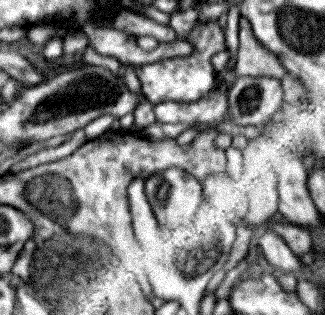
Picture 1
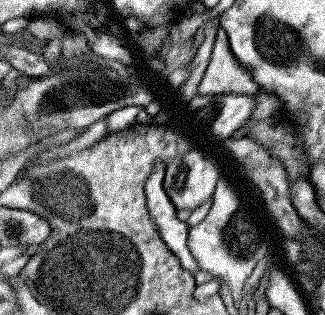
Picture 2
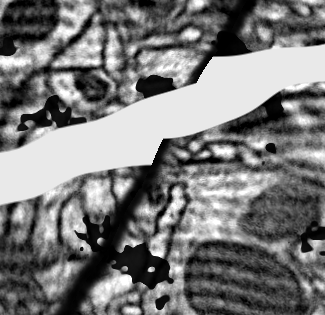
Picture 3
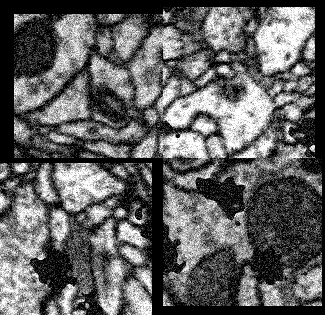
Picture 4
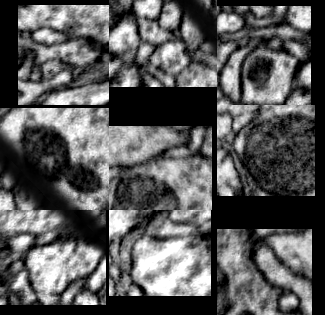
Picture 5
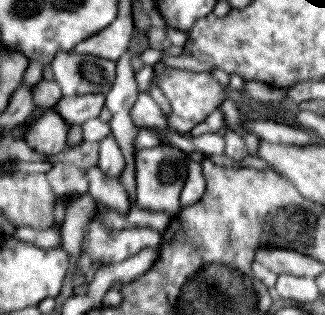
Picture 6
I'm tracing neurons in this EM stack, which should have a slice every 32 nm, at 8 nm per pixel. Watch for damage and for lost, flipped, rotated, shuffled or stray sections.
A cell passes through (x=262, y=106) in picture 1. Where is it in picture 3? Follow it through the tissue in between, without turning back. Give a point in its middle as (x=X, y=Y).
(x=91, y=89)

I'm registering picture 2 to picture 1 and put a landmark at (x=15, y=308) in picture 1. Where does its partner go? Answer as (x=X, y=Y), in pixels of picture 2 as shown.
(x=20, y=313)

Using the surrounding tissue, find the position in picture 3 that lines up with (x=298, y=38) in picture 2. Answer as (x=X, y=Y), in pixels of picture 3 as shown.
(x=4, y=17)

